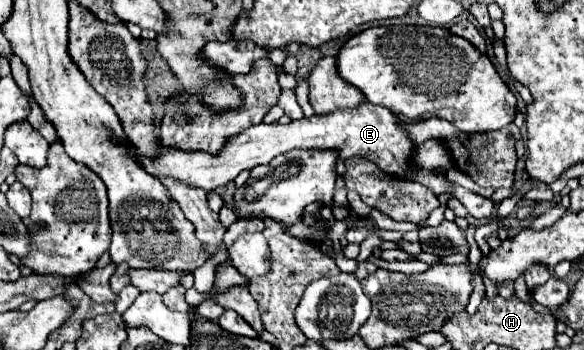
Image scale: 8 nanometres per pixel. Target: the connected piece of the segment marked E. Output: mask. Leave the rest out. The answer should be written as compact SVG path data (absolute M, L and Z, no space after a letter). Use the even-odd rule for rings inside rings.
M368 101L360 103L354 109L342 109L342 111L330 113L330 115L302 117L302 119L290 121L288 125L280 125L280 123L266 125L266 123L262 123L262 125L250 127L250 129L242 131L238 137L232 137L226 143L226 149L218 157L210 157L210 153L178 153L176 149L162 149L162 155L158 157L158 161L146 161L146 157L142 157L140 153L138 153L138 159L142 161L146 171L150 171L156 177L170 175L170 177L174 177L182 183L200 187L204 191L214 191L214 189L224 187L230 181L234 181L240 171L254 169L256 165L264 165L264 163L272 161L276 155L292 151L296 147L302 147L302 149L338 149L340 159L360 155L360 157L370 159L382 171L386 171L390 175L398 175L398 177L412 179L412 181L418 181L422 185L428 185L434 193L442 193L442 191L452 187L454 197L468 209L468 213L474 219L490 217L494 213L494 207L496 207L486 197L480 197L480 195L476 195L476 193L472 193L464 187L450 185L446 181L446 177L438 175L436 171L410 169L408 159L410 159L410 151L414 149L414 143L410 141L406 131L402 131L398 127L398 119L388 109L370 105Z

